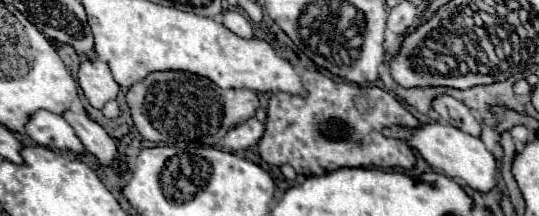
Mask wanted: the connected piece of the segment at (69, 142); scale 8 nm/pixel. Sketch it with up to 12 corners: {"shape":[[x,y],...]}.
{"shape":[[38,111],[26,133],[48,149],[84,155],[86,149],[62,115]]}

